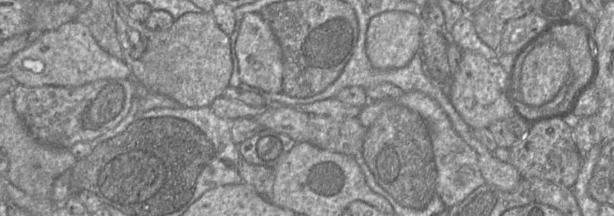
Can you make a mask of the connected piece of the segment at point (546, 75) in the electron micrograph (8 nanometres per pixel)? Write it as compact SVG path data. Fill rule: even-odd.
M556 40L534 45L521 71L521 93L527 105L542 106L556 98L569 75L568 52Z

